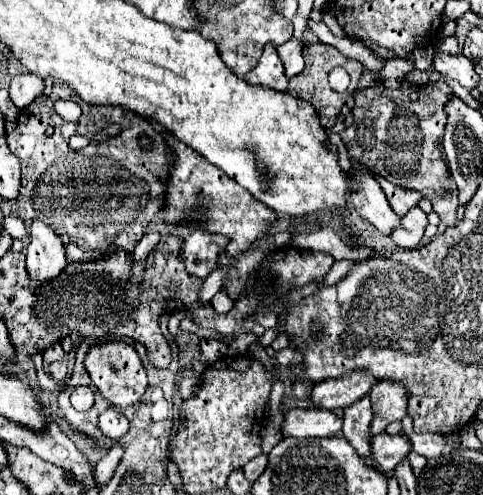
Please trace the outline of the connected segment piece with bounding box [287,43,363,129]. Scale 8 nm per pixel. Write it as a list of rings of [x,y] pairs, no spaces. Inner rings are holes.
[[[319,43],[319,45],[305,45],[305,47],[303,47],[303,57],[305,57],[305,69],[303,69],[303,73],[299,73],[297,77],[293,77],[293,79],[289,81],[287,93],[293,95],[293,97],[301,97],[301,99],[309,101],[309,103],[315,107],[315,111],[317,111],[317,115],[319,115],[319,119],[321,119],[321,125],[323,125],[325,129],[327,129],[327,127],[333,127],[337,115],[341,113],[341,107],[345,105],[345,101],[347,101],[347,97],[349,97],[349,91],[353,93],[353,91],[357,89],[357,83],[359,83],[361,73],[363,73],[363,65],[361,65],[359,61],[355,61],[355,59],[349,59],[349,57],[341,55],[335,47],[323,45],[323,43]],[[337,65],[345,67],[345,71],[351,75],[351,85],[349,85],[349,89],[347,89],[345,93],[335,93],[335,91],[329,87],[329,83],[327,83],[327,73],[329,73],[333,67],[337,67]]]

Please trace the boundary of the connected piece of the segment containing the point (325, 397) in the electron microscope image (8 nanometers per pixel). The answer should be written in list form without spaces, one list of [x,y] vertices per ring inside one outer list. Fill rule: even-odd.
[[[349,373],[341,379],[327,379],[315,385],[311,389],[309,401],[313,403],[313,407],[335,411],[361,399],[373,385],[375,379],[369,373]]]

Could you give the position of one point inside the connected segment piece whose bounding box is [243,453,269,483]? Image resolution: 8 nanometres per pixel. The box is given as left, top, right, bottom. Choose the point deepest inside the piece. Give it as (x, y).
(256, 466)

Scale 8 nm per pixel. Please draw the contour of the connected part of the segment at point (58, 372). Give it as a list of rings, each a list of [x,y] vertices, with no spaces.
[[[55,361],[49,365],[49,375],[55,381],[63,381],[67,377],[67,363],[65,361]]]

